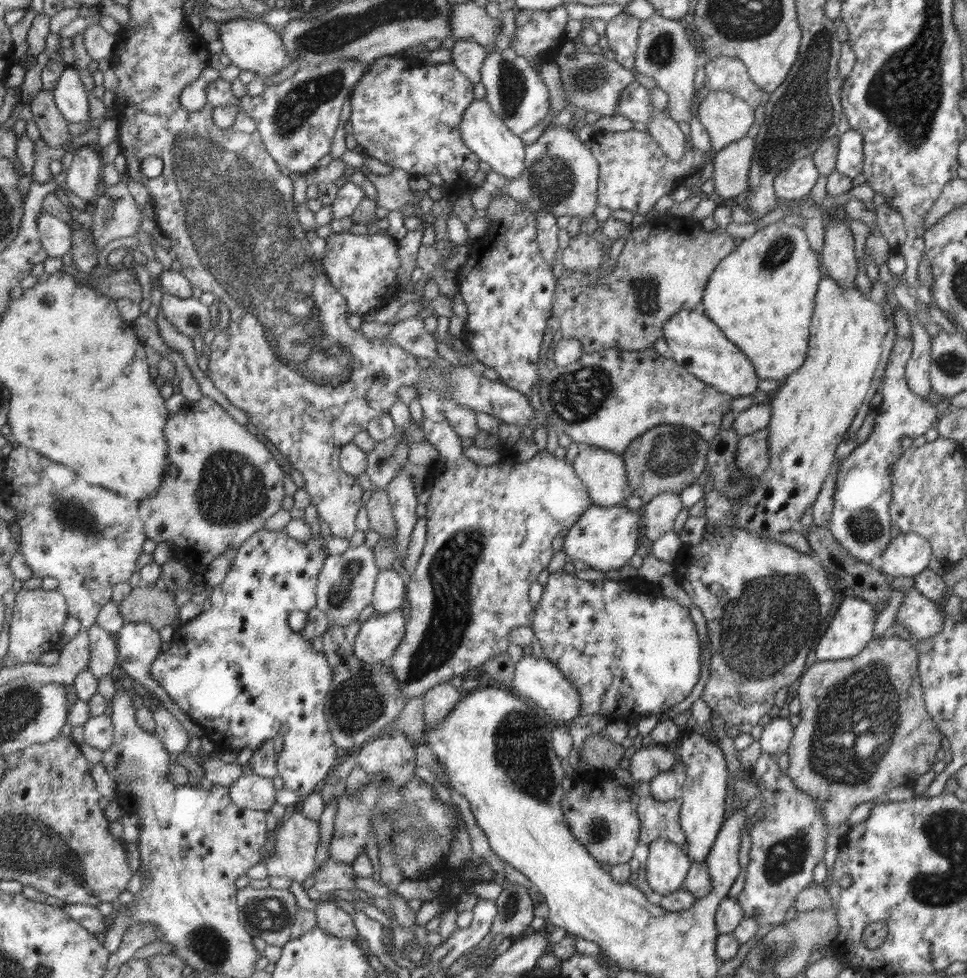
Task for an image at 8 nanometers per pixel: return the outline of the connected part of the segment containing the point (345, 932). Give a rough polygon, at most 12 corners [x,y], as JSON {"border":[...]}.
{"border":[[323,897],[317,926],[333,938],[358,936],[353,916]]}

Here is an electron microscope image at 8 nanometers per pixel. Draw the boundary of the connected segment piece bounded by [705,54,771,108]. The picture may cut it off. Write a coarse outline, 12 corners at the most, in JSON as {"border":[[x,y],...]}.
{"border":[[741,60],[707,61],[705,86],[730,92],[752,108],[771,94],[756,87]]}

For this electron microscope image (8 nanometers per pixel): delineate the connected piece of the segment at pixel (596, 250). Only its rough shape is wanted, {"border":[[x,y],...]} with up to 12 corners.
{"border":[[586,233],[572,237],[562,264],[593,271],[602,260],[601,243]]}

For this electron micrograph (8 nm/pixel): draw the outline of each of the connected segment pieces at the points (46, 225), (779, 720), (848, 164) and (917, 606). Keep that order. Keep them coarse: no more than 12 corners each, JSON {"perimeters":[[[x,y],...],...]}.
{"perimeters":[[[48,214],[38,216],[47,256],[64,256],[72,246],[70,226]],[[767,718],[759,739],[761,750],[776,757],[787,752],[792,724]],[[841,136],[835,169],[856,178],[863,171],[862,139]],[[914,587],[895,622],[916,642],[936,638],[946,616]]]}

